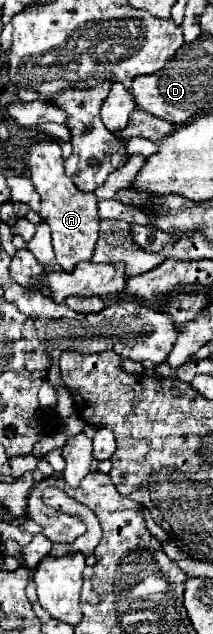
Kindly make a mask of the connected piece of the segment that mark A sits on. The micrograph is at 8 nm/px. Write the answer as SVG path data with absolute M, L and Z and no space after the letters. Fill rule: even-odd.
M43 139L31 143L27 149L27 169L35 191L41 195L41 219L49 223L53 233L55 261L65 269L73 271L79 261L93 255L95 241L99 237L99 215L97 199L93 193L81 193L75 183L65 175L65 165L61 157L61 145L55 139Z

